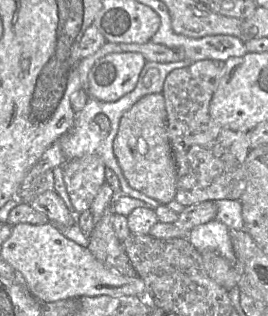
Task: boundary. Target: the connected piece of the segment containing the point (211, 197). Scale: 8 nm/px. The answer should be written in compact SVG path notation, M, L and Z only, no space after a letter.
M203 59L192 62L190 65L177 68L172 70L168 76L166 77L163 84L163 97L166 106L167 112L167 133L170 141L171 149L173 152L173 156L175 159L176 167L177 167L177 190L175 195L175 200L182 204L183 206L189 206L198 204L205 201L217 201L220 199L229 199L229 200L240 200L245 187L246 187L246 158L250 151L249 144L249 132L235 131L229 128L223 127L217 123L215 123L209 113L209 105L214 94L214 91L219 83L219 80L222 76L225 62L214 59Z

